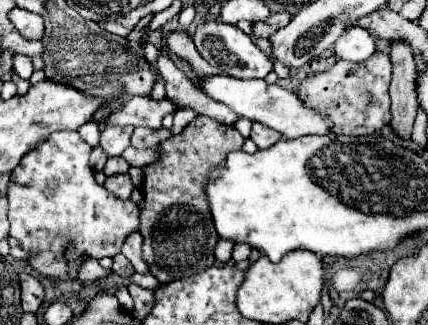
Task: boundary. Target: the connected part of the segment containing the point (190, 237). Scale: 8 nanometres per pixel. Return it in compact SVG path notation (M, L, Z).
M195 117L179 135L171 135L167 141L159 143L159 159L143 167L143 197L145 207L141 213L141 235L143 235L143 259L149 265L149 273L157 277L161 283L171 283L175 279L191 277L207 271L215 263L215 243L219 235L215 235L215 223L211 219L211 209L207 207L207 195L203 187L207 187L207 177L215 167L223 167L223 159L227 153L239 151L245 139L235 127L223 125L211 117Z

